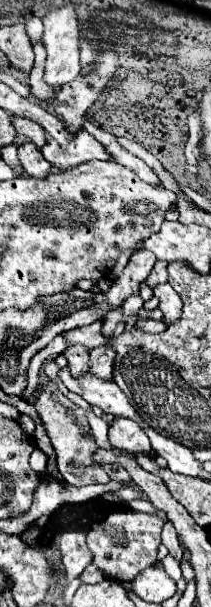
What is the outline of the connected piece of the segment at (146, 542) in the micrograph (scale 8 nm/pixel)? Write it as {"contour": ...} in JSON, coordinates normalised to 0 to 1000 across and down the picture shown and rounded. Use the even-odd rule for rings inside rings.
{"contour":[[[550,842],[417,875],[417,904],[445,914],[445,931],[493,941],[493,951],[569,960],[626,957],[664,941],[749,924],[758,875],[777,858],[749,848],[654,842]]]}

